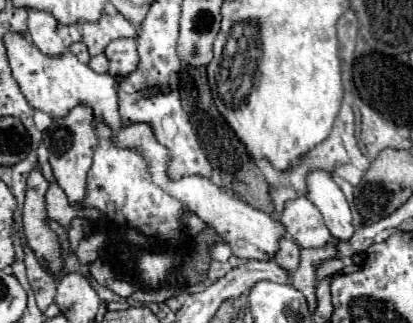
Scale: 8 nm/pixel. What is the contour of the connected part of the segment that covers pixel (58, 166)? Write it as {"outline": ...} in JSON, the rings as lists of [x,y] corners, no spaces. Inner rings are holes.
{"outline":[[[77,105],[65,117],[53,119],[51,127],[43,133],[43,143],[49,151],[49,163],[53,167],[55,181],[67,193],[71,205],[81,203],[85,197],[85,177],[93,163],[93,153],[97,149],[93,109],[89,105]]]}

